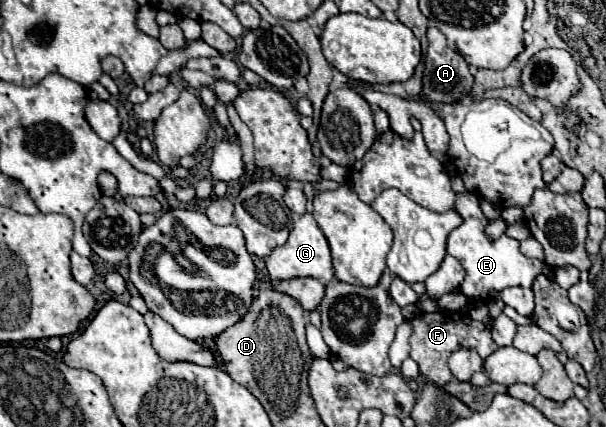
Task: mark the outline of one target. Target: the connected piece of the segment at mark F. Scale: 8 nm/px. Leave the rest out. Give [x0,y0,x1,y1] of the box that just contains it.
[411,312,498,386]

